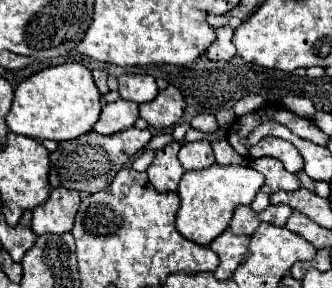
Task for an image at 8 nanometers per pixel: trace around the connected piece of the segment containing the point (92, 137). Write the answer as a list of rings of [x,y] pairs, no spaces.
[[[124,129],[114,135],[100,135],[96,131],[90,131],[82,137],[76,137],[72,141],[60,143],[56,151],[50,153],[50,185],[52,187],[64,187],[64,189],[74,189],[74,191],[84,191],[84,193],[96,193],[100,189],[106,189],[116,173],[140,151],[148,145],[152,139],[152,133],[148,129]]]

